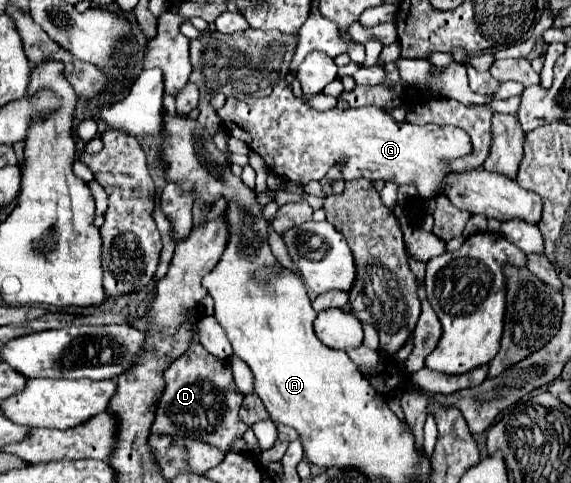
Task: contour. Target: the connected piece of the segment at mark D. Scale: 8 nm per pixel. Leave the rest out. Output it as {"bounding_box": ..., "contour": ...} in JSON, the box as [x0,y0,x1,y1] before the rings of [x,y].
{"bounding_box":[151,342,251,452],"contour":[[[191,342],[187,354],[179,356],[165,370],[165,388],[157,402],[157,412],[155,412],[155,422],[151,426],[151,434],[175,434],[179,438],[199,438],[201,442],[207,442],[223,452],[229,452],[233,442],[239,440],[251,428],[249,424],[241,422],[241,418],[237,414],[241,404],[243,404],[243,394],[237,390],[237,386],[233,382],[231,362],[209,354],[199,342]]]}

